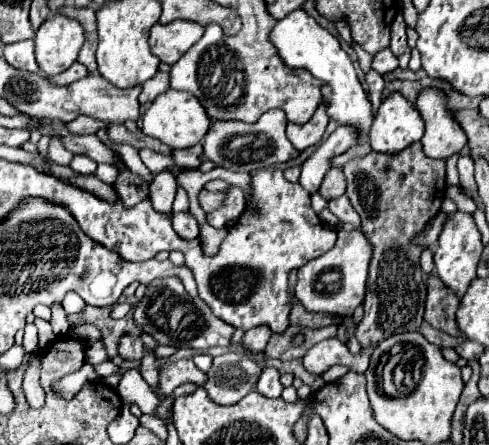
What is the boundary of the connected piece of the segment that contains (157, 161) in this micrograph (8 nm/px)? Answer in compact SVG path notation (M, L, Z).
M140 150L138 154L144 165L155 175L165 169L170 170L174 176L178 176L182 172L182 168L178 168L170 156L162 156L152 150Z

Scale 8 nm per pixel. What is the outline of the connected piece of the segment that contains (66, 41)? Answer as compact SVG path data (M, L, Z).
M56 14L36 32L36 62L46 76L68 70L84 44L84 28L78 20Z

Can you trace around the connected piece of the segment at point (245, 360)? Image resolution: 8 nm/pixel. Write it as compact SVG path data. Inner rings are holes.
M226 352L212 360L206 376L208 380L202 388L210 400L220 406L232 406L256 388L260 366L240 352Z

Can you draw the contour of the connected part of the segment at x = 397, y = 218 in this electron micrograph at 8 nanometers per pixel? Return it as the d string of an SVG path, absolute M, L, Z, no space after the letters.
M416 142L408 146L408 150L398 152L396 156L370 152L364 158L354 158L344 164L342 168L348 188L346 196L350 204L362 218L362 234L372 244L372 260L364 296L364 318L356 328L356 338L362 346L372 346L384 340L382 328L398 328L398 332L414 332L422 326L424 316L424 300L426 300L426 284L420 270L420 254L424 248L422 244L414 244L412 240L424 232L426 224L440 212L442 200L440 192L446 192L446 162L442 160L428 160L422 152L422 144Z

